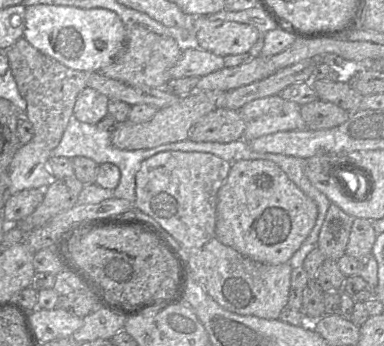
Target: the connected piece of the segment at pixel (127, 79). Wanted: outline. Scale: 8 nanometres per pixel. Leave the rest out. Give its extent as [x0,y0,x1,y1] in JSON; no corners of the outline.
[98,25,183,87]

